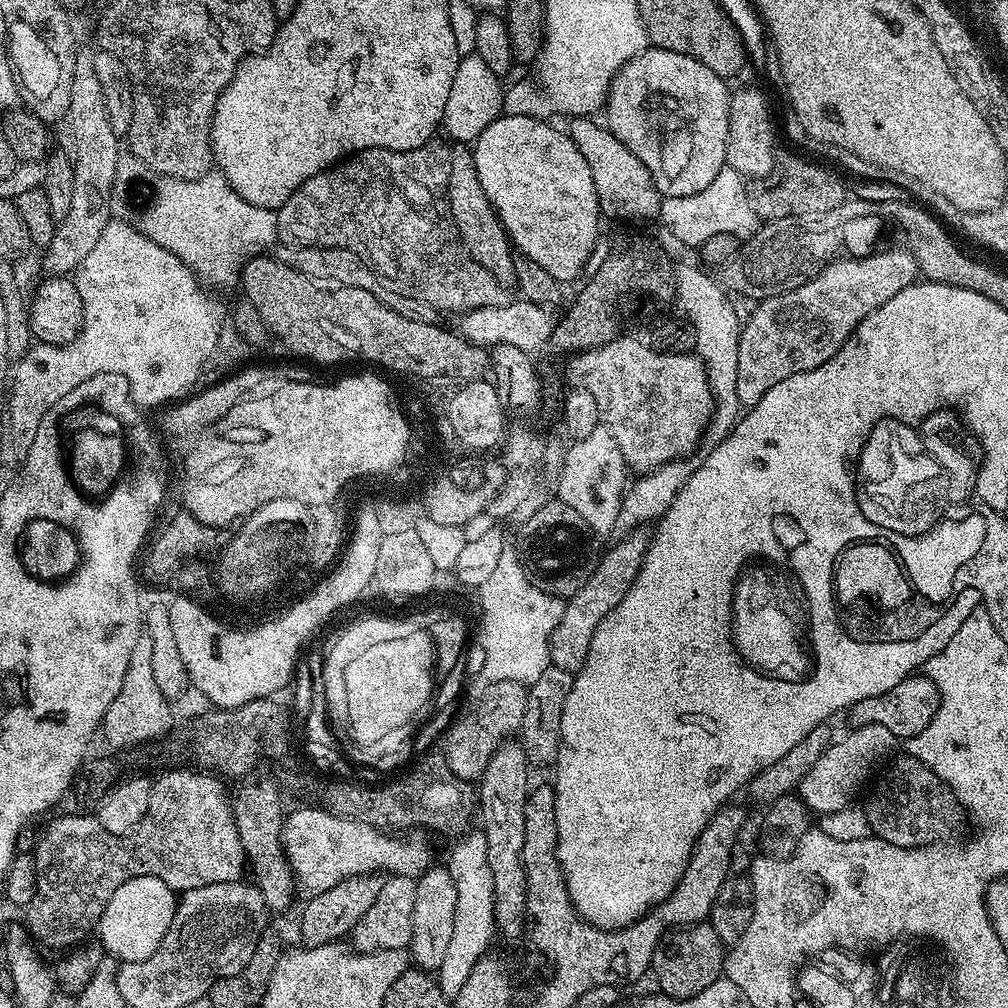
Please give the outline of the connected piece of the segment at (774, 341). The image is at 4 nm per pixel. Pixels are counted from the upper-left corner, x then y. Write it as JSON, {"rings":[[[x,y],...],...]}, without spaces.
{"rings":[[[907,247],[888,248],[885,252],[876,250],[868,256],[849,255],[848,260],[837,258],[821,270],[817,276],[807,280],[789,292],[772,296],[768,300],[759,301],[756,308],[743,321],[738,342],[738,402],[741,409],[753,408],[782,378],[790,378],[790,374],[798,374],[806,370],[814,370],[829,360],[837,350],[848,341],[852,332],[878,306],[890,302],[894,294],[906,290],[906,286],[917,283],[921,275],[915,258]]]}

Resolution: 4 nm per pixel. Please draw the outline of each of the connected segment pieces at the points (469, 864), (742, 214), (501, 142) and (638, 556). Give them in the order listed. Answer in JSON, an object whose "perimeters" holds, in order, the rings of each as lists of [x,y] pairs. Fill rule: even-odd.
{"perimeters":[[[[476,830],[467,836],[461,835],[455,841],[456,849],[452,852],[450,871],[454,878],[454,890],[458,890],[460,904],[454,906],[454,938],[446,953],[446,962],[442,969],[442,987],[445,996],[451,998],[468,984],[470,974],[474,970],[476,961],[482,959],[489,951],[494,937],[494,878],[490,878],[490,862],[484,856],[486,838],[483,831]]],[[[725,166],[718,178],[714,178],[714,182],[706,186],[706,190],[698,190],[698,194],[682,198],[663,197],[658,215],[659,223],[670,230],[670,234],[675,234],[680,241],[686,242],[686,246],[694,249],[699,249],[706,238],[723,232],[747,238],[756,231],[758,217],[752,208],[749,193],[744,193],[744,184],[746,185],[745,177],[740,176],[738,170]]],[[[501,114],[474,141],[472,157],[478,170],[478,182],[482,182],[482,190],[486,190],[486,198],[490,198],[517,253],[538,262],[546,274],[559,282],[572,280],[588,268],[590,254],[598,247],[596,239],[600,236],[602,213],[590,166],[567,131],[559,132],[546,121],[532,116]]],[[[644,526],[635,528],[628,536],[619,537],[615,541],[617,544],[605,556],[603,553],[599,557],[596,569],[590,574],[590,578],[586,578],[582,590],[567,597],[562,622],[554,626],[554,634],[550,638],[551,667],[573,674],[582,670],[586,654],[590,650],[590,638],[594,638],[594,632],[598,630],[602,618],[606,618],[606,614],[610,614],[610,610],[614,610],[614,606],[618,606],[618,602],[626,598],[642,566],[644,555],[648,553],[649,539],[649,529]]]]}

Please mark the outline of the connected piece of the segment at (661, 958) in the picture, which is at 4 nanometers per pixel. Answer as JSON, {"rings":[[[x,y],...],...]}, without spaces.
{"rings":[[[693,922],[687,928],[679,929],[655,957],[654,976],[656,972],[656,984],[660,987],[657,989],[670,998],[679,1000],[694,998],[694,994],[702,994],[702,990],[706,990],[706,986],[721,979],[725,955],[726,946],[718,938],[711,923]]]}

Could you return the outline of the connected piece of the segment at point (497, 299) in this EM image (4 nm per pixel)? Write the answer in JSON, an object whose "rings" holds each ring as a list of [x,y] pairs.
{"rings":[[[440,138],[430,139],[414,150],[361,148],[359,152],[333,164],[331,168],[325,168],[324,171],[314,174],[306,182],[302,182],[302,186],[298,186],[298,190],[294,190],[294,194],[290,194],[287,202],[276,212],[277,237],[281,241],[284,240],[284,242],[291,242],[293,245],[306,248],[349,248],[351,252],[361,256],[365,264],[396,291],[410,298],[418,298],[423,304],[428,304],[441,313],[461,314],[482,307],[504,307],[510,301],[509,289],[501,280],[494,278],[494,274],[490,274],[490,270],[486,270],[486,266],[482,266],[478,262],[474,262],[474,258],[470,258],[466,246],[460,241],[456,224],[448,209],[448,179],[450,178],[451,157],[451,147],[447,143],[444,145]]]}

